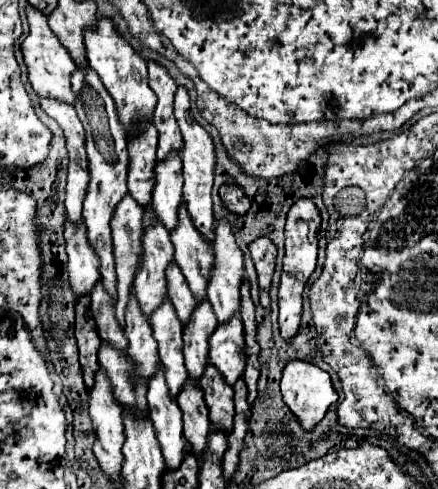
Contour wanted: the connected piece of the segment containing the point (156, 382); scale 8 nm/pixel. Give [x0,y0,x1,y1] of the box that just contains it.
[147,370,185,468]

